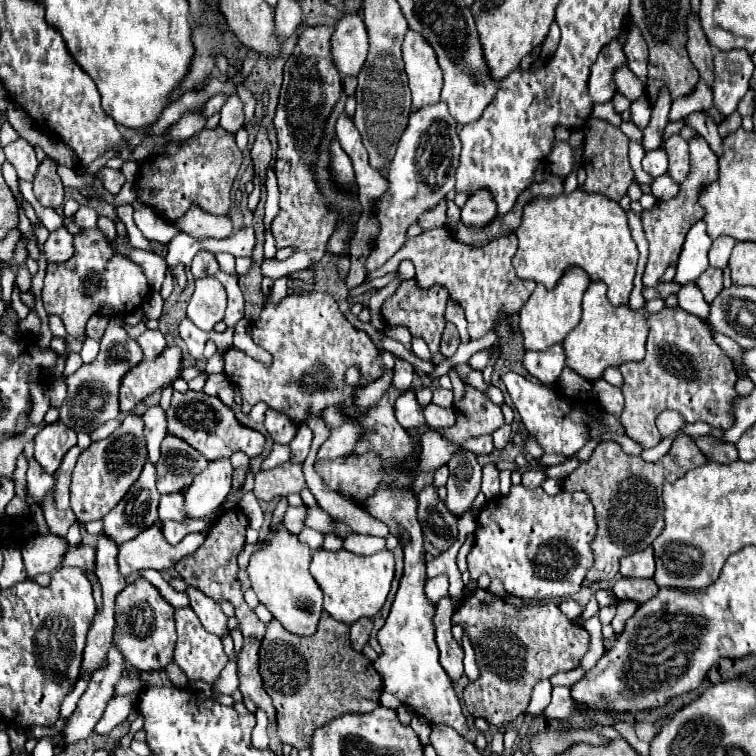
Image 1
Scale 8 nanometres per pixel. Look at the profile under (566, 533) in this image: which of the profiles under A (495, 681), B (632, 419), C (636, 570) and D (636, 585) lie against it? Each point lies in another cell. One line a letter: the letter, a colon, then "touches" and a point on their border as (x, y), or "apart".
A: touches (543, 601)
B: apart
C: apart
D: apart

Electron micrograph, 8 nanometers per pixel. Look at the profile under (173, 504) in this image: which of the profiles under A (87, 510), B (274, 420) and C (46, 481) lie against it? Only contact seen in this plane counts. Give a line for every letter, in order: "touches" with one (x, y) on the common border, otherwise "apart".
A: apart
B: apart
C: apart

